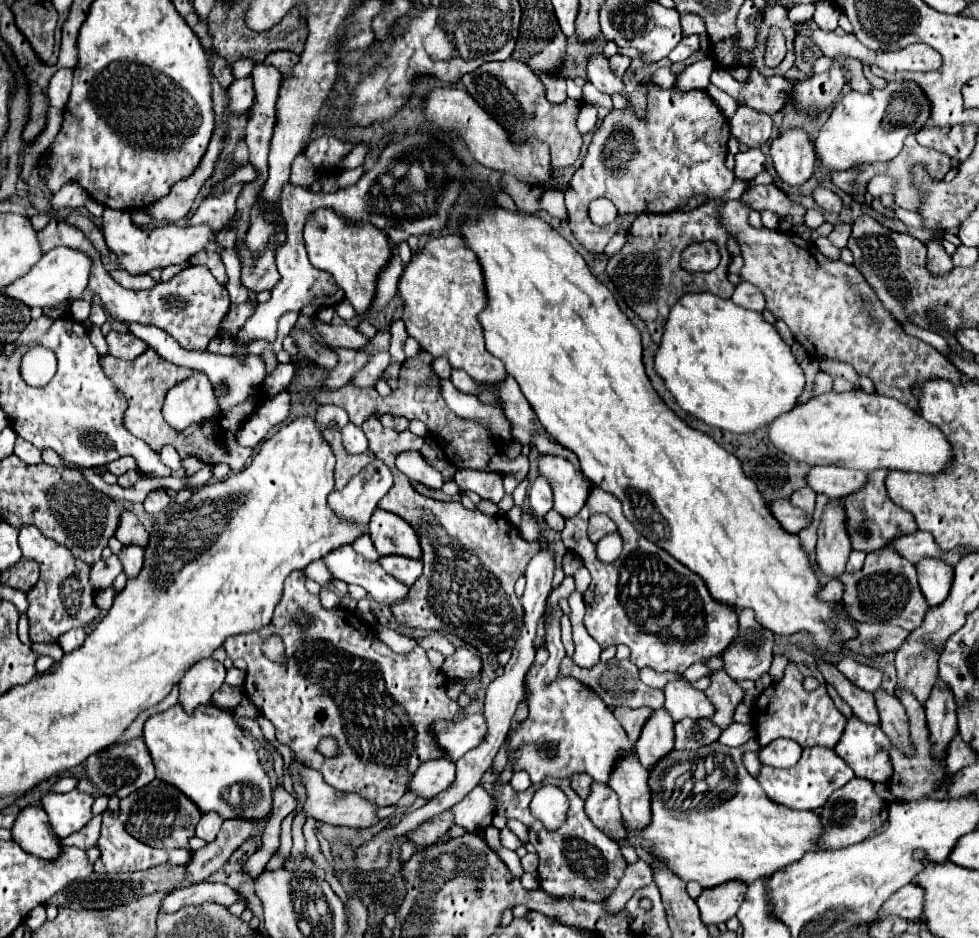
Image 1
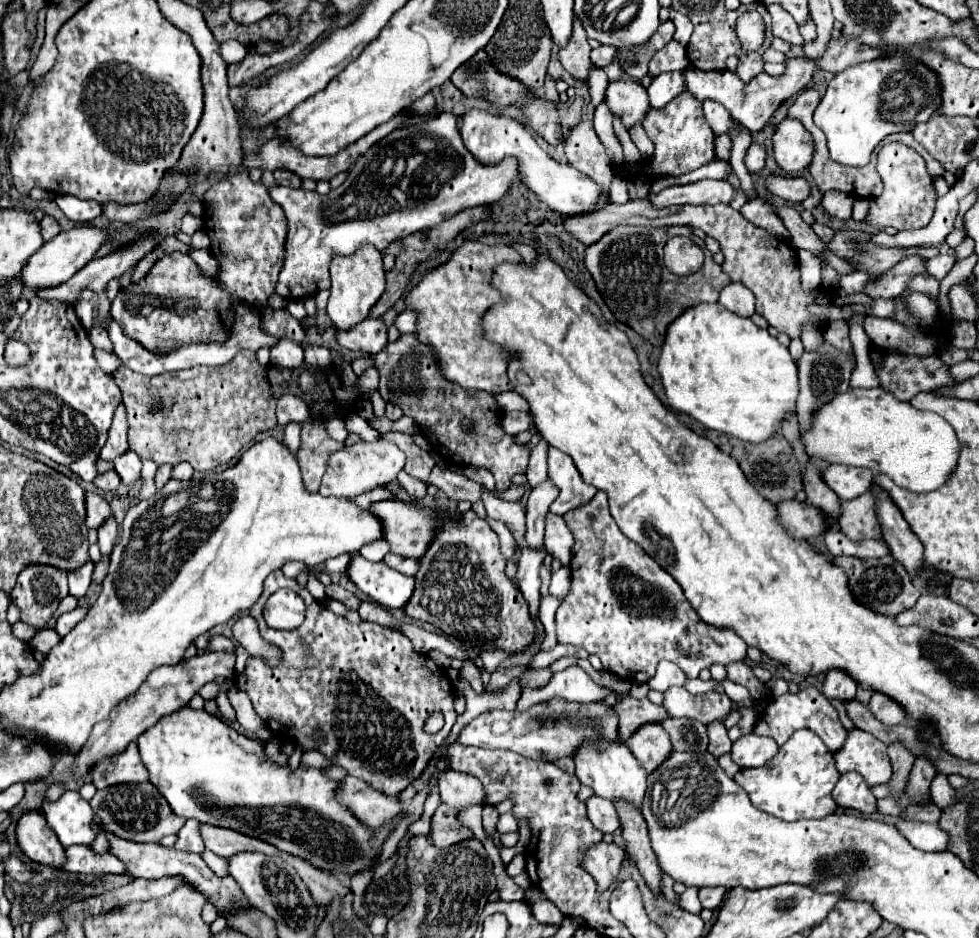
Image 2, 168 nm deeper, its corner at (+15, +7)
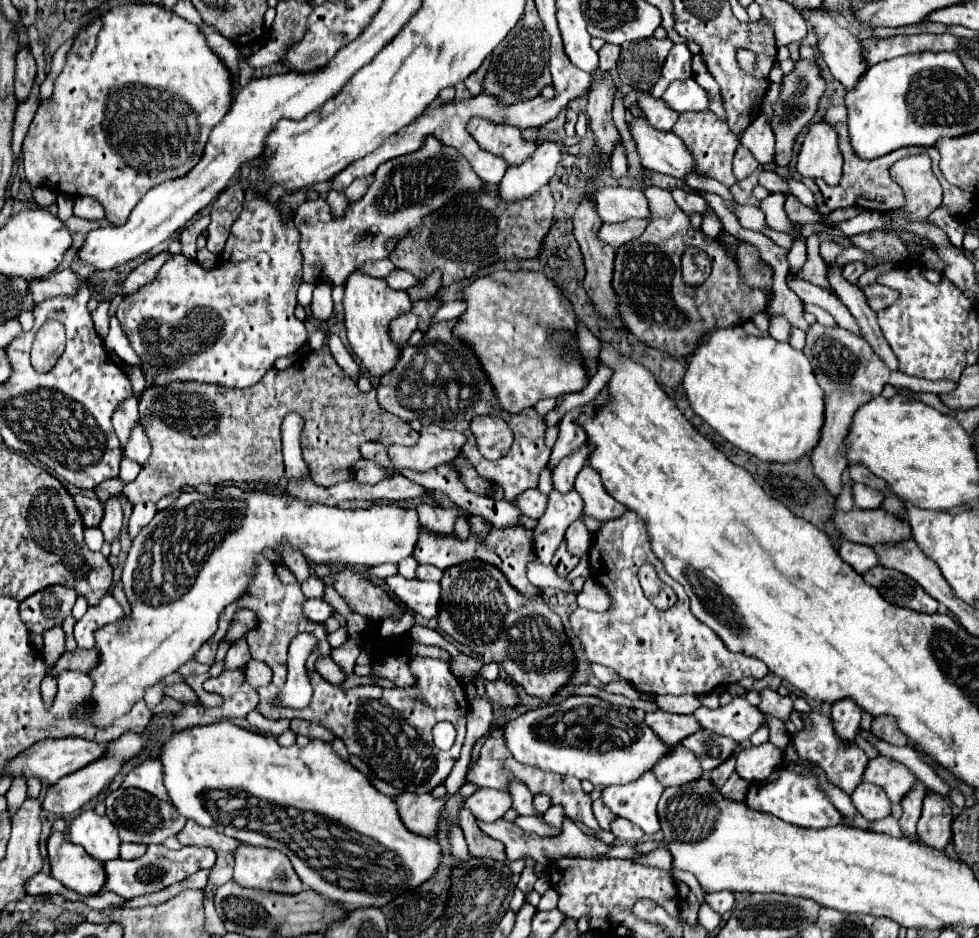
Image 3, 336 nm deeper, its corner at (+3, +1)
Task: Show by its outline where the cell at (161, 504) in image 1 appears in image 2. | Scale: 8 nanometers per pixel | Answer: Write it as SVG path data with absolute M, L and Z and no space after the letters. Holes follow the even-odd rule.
M127 450L125 454L121 454L115 462L115 472L121 476L123 484L133 486L137 482L141 482L141 460L133 450Z

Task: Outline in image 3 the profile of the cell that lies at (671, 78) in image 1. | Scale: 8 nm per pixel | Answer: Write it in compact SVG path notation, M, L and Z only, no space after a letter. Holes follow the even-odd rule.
M631 116L629 132L637 144L637 154L647 170L685 178L693 172L693 158L673 132L657 132L645 116Z

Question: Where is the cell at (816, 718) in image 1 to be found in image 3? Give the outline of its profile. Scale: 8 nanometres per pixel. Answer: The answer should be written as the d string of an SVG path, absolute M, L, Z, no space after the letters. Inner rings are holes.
M821 712L803 714L803 730L797 730L795 734L791 734L789 744L797 750L801 760L809 760L809 762L813 760L815 764L819 764L827 774L827 780L835 786L841 786L841 790L845 790L847 794L851 794L861 782L861 774L869 760L855 742L839 742L839 736L835 734L835 728L833 728L833 720Z

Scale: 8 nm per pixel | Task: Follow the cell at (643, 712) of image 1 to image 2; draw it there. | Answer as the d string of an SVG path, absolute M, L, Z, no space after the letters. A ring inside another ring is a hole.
M623 698L615 704L615 710L619 714L623 738L629 738L645 724L661 724L669 718L667 710L663 706L651 704L649 698Z

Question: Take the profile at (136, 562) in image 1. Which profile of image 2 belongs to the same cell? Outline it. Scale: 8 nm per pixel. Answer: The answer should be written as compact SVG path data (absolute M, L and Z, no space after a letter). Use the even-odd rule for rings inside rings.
M115 518L105 520L105 522L97 528L97 534L99 534L101 554L111 554L111 550L113 550L113 546L115 546L115 540L117 540L117 524L115 524Z

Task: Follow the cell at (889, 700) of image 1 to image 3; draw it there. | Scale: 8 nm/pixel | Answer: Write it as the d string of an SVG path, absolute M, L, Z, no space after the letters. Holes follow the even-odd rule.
M917 780L917 788L913 788L913 792L909 792L909 796L905 796L905 800L901 802L903 816L901 816L899 824L901 824L901 830L907 836L913 836L917 832L915 824L917 824L917 820L921 816L921 802L923 802L925 790L927 790L927 786L921 780Z

